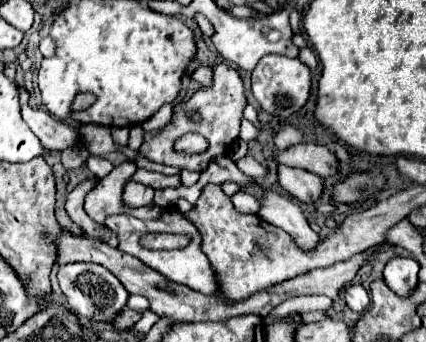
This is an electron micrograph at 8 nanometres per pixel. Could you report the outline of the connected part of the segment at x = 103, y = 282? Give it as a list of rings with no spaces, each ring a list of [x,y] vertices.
[[[89,262],[65,264],[59,268],[57,278],[59,278],[61,292],[69,302],[69,308],[87,320],[97,320],[105,324],[113,322],[115,316],[125,308],[129,298],[129,292],[125,290],[125,286],[107,268],[99,264],[89,264]]]

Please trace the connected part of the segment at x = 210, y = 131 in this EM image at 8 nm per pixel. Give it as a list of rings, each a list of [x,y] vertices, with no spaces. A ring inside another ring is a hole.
[[[217,64],[217,66],[213,66],[213,88],[203,88],[203,90],[195,92],[193,98],[189,98],[187,102],[175,104],[171,124],[165,126],[161,132],[157,132],[151,142],[144,142],[139,152],[152,161],[167,162],[169,166],[203,168],[205,170],[205,164],[213,156],[219,156],[221,152],[227,154],[229,144],[233,144],[233,140],[239,138],[239,122],[243,118],[245,104],[247,104],[247,100],[243,94],[243,82],[239,78],[239,72],[235,68],[229,68],[227,64]],[[203,124],[205,124],[205,138],[209,142],[209,148],[205,150],[205,154],[197,154],[197,156],[177,154],[173,150],[175,140],[185,136],[187,132],[201,132]]]

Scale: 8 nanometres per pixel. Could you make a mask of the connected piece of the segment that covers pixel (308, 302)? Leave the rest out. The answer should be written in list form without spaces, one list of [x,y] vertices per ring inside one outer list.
[[[299,296],[299,298],[289,298],[281,302],[277,308],[273,308],[271,314],[307,314],[307,312],[325,312],[331,308],[331,298],[327,296]]]

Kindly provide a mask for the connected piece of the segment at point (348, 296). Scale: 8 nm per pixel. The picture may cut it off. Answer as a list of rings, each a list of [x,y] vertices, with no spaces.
[[[351,284],[351,286],[347,286],[347,290],[345,290],[345,300],[347,300],[347,306],[349,306],[353,312],[363,314],[363,312],[369,308],[369,294],[367,294],[367,290],[365,290],[361,284]]]

